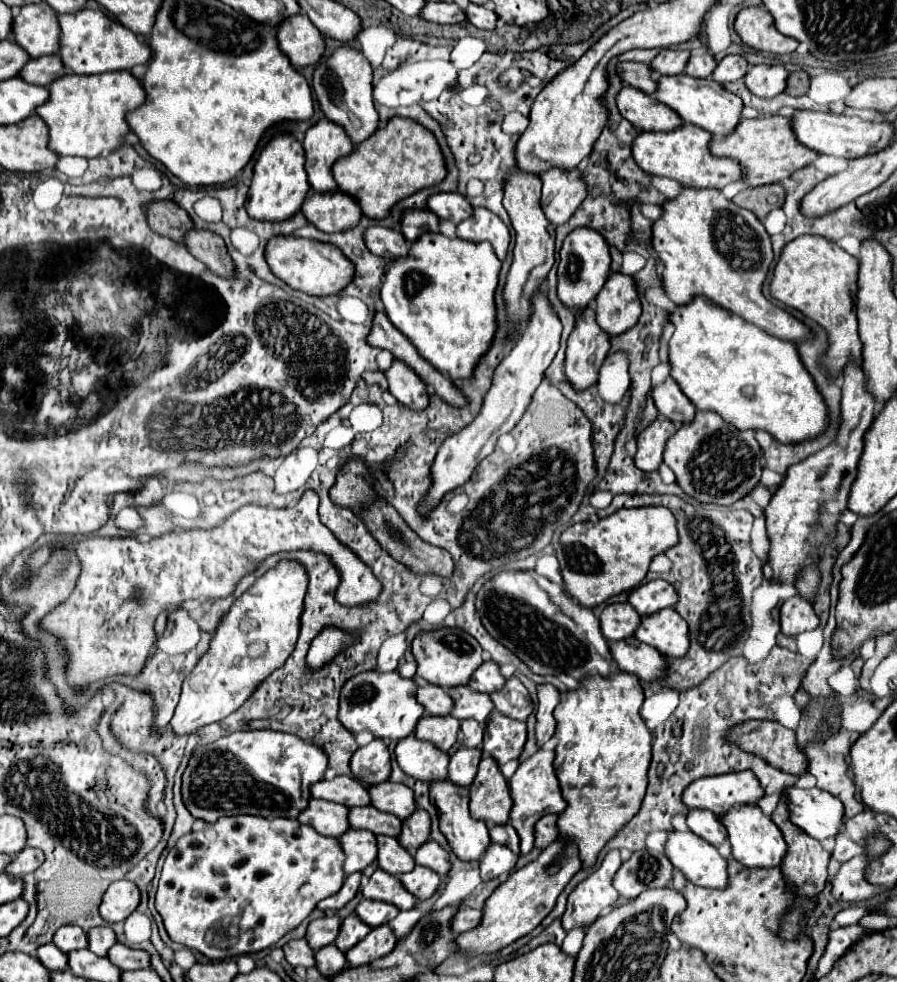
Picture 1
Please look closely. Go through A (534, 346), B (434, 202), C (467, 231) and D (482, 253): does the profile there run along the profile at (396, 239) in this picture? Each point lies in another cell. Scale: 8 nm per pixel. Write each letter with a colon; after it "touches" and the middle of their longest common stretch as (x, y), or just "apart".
A: apart
B: apart
C: apart
D: touches (406, 254)

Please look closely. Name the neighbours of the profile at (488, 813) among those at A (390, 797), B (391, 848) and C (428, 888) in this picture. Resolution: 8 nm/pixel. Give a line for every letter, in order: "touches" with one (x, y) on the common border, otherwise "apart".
A: apart
B: apart
C: apart

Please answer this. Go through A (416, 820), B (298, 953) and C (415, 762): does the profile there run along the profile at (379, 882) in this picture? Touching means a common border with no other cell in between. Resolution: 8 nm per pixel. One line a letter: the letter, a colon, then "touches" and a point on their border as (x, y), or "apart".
A: apart
B: apart
C: apart

